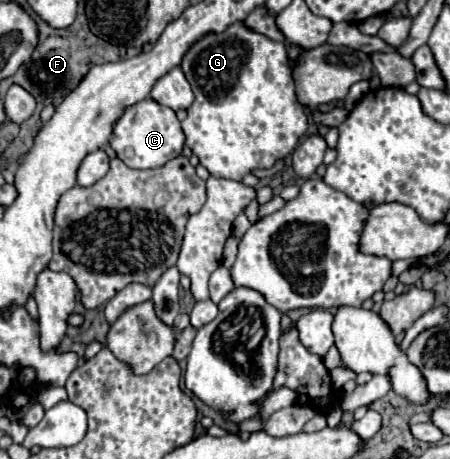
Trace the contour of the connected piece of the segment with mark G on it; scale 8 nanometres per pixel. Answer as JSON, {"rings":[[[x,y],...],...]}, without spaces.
{"rings":[[[234,23],[224,33],[206,35],[184,55],[182,69],[196,99],[188,107],[182,131],[186,135],[186,145],[212,175],[240,181],[252,169],[270,169],[276,161],[290,155],[300,137],[306,133],[306,111],[296,101],[294,81],[286,61],[288,53],[284,43],[270,41],[268,37],[244,27],[244,23]]]}

